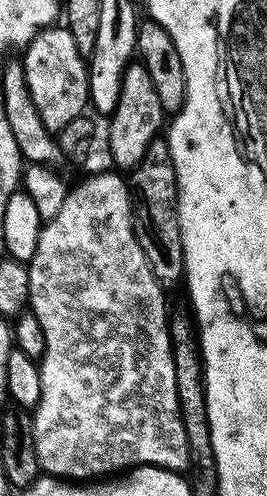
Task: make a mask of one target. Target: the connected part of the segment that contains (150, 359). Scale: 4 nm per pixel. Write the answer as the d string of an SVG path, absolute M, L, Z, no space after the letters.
M92 174L67 191L58 214L41 225L36 240L36 250L26 266L28 271L26 301L32 305L32 314L36 317L37 324L44 329L44 362L42 358L39 363L42 392L40 393L40 403L34 408L33 414L36 415L30 418L33 444L36 446L39 469L45 475L55 476L61 480L73 480L72 478L100 480L105 476L115 475L112 474L115 470L124 470L127 466L144 466L143 468L159 468L173 472L184 472L184 469L187 471L190 466L186 428L180 418L174 337L172 338L171 332L168 331L168 306L164 303L165 291L149 270L148 262L144 259L144 253L138 241L137 227L135 225L132 227L134 198L130 193L129 183L125 179L124 183L119 178L121 175L116 174Z

